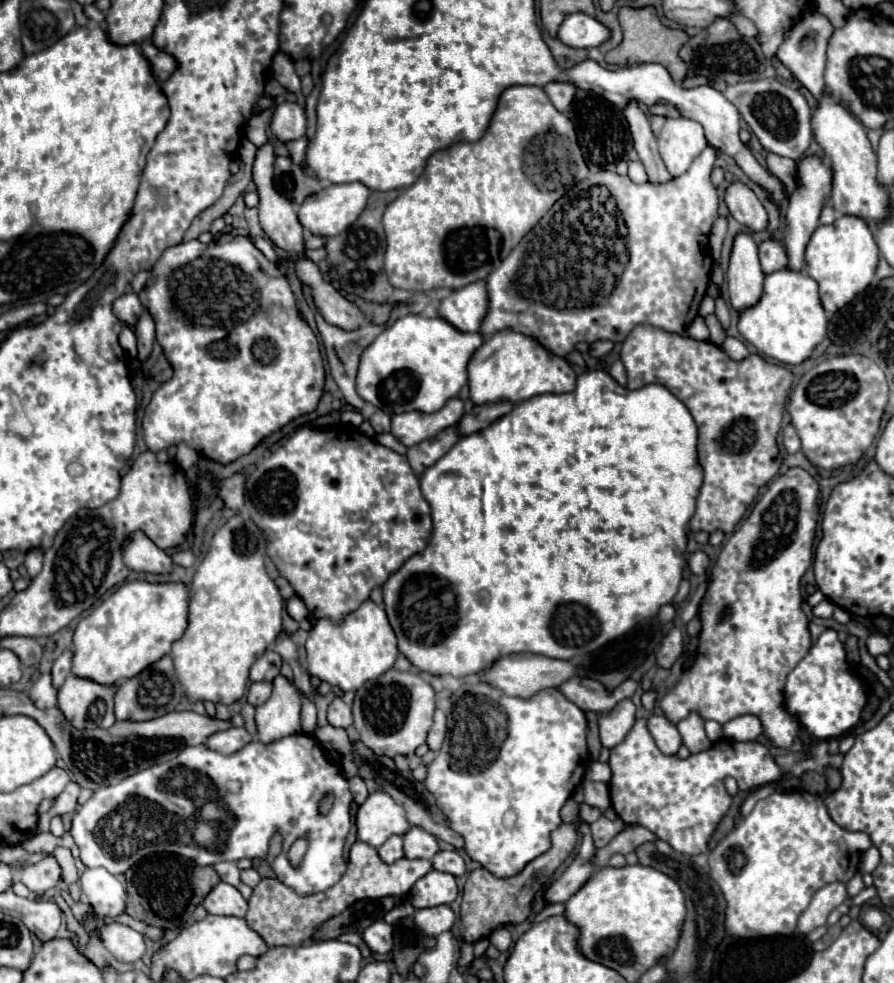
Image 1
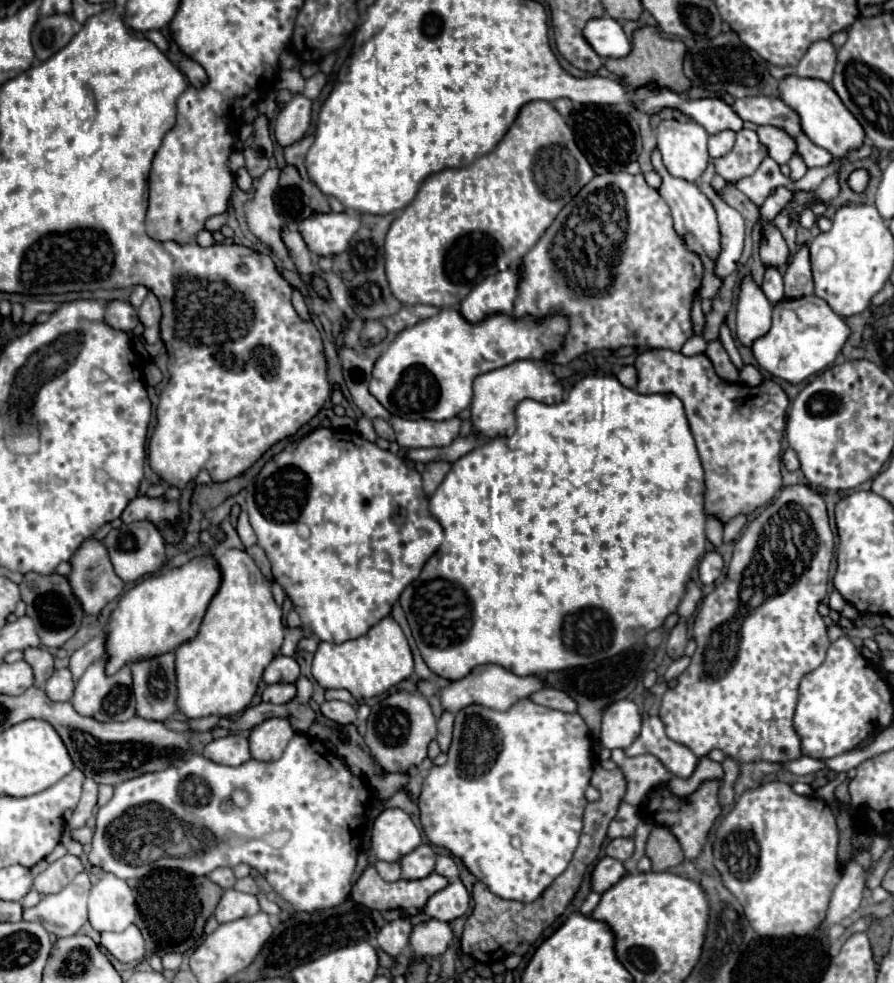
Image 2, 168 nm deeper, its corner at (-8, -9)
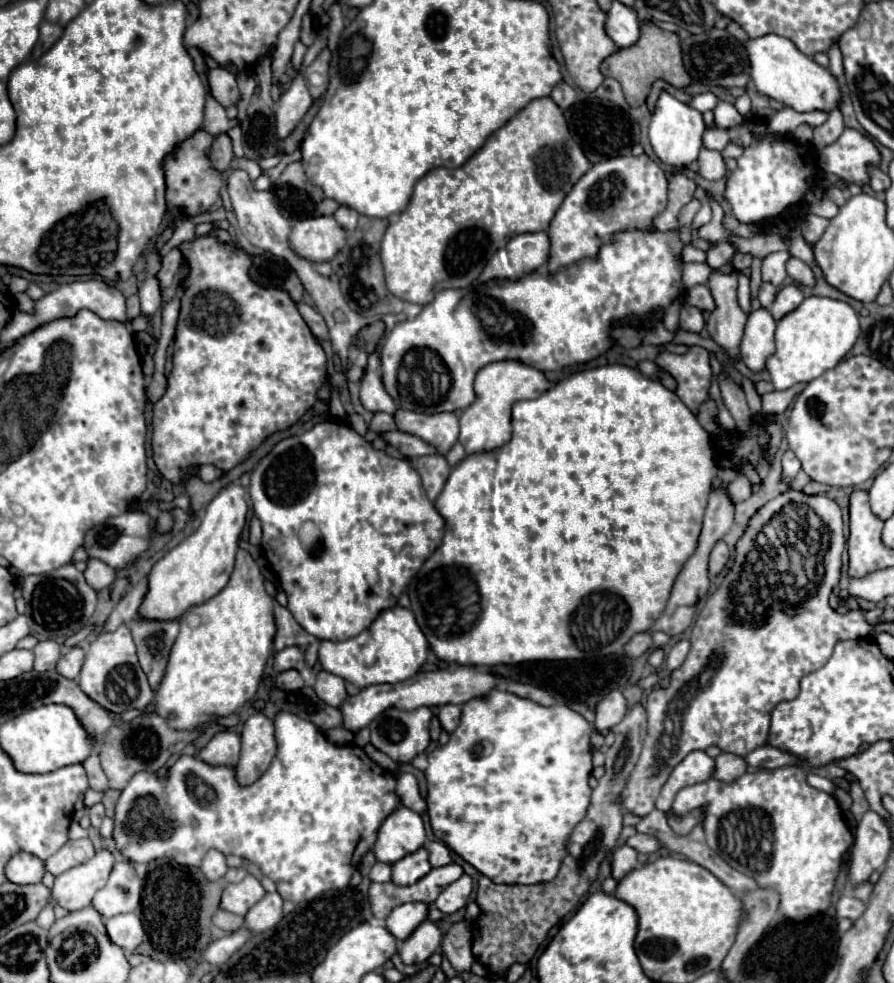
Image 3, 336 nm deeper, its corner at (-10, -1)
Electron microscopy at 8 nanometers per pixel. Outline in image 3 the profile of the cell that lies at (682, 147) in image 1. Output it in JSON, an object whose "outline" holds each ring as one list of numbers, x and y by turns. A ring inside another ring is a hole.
{"outline":[[662,93,656,111,652,113,650,123,650,143,658,159,670,167,688,167,698,159,698,153,702,149,702,135,706,131,706,125,702,121,702,113,688,107,686,103,680,103,668,93]]}

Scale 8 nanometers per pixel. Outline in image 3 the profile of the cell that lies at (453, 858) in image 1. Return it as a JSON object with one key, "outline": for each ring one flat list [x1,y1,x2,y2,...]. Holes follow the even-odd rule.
{"outline":[[442,841,428,843,428,853,430,853,430,865,432,867,442,867,442,865,452,863,452,853]]}

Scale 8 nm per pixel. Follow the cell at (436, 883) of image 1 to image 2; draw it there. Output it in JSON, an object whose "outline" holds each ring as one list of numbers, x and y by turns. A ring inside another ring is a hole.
{"outline":[[450,881,450,885,442,891,438,891,436,895,432,895,426,903,424,913,432,919,438,921,452,921,460,915,464,915,470,907,470,895,466,891,466,887,462,885,462,881]]}

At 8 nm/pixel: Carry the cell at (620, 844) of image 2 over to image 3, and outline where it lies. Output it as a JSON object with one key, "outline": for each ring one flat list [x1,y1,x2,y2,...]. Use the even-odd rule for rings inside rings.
{"outline":[[642,833,632,835,632,837,626,841,626,845,630,845,632,849,636,849,638,853,654,853,654,851,660,849,658,841,656,841,652,835,642,835]]}

